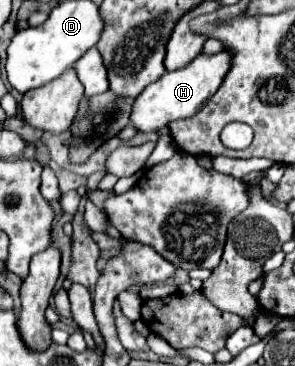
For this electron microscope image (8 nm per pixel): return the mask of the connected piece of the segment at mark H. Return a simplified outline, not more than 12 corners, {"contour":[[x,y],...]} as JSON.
{"contour":[[229,53],[199,55],[137,95],[141,133],[195,115],[221,85]]}

